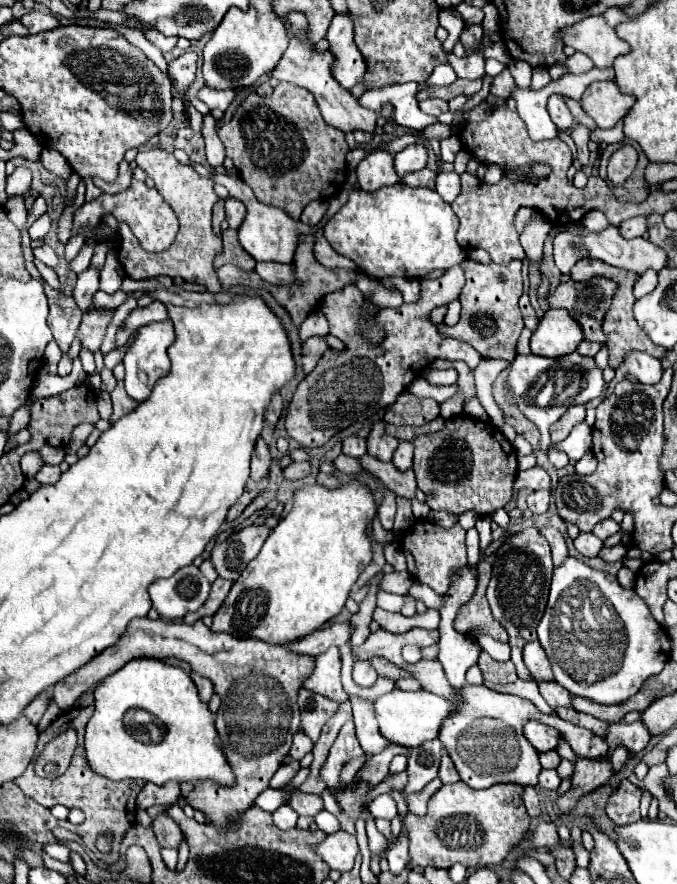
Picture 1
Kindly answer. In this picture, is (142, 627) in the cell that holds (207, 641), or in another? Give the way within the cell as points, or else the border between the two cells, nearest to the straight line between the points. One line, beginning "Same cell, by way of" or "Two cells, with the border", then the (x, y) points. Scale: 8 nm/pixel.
Same cell, by way of (188, 637)

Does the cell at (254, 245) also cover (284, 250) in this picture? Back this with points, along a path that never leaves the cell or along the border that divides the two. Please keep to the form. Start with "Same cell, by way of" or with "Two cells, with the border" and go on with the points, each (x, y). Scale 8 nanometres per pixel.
Same cell, by way of (269, 254)

